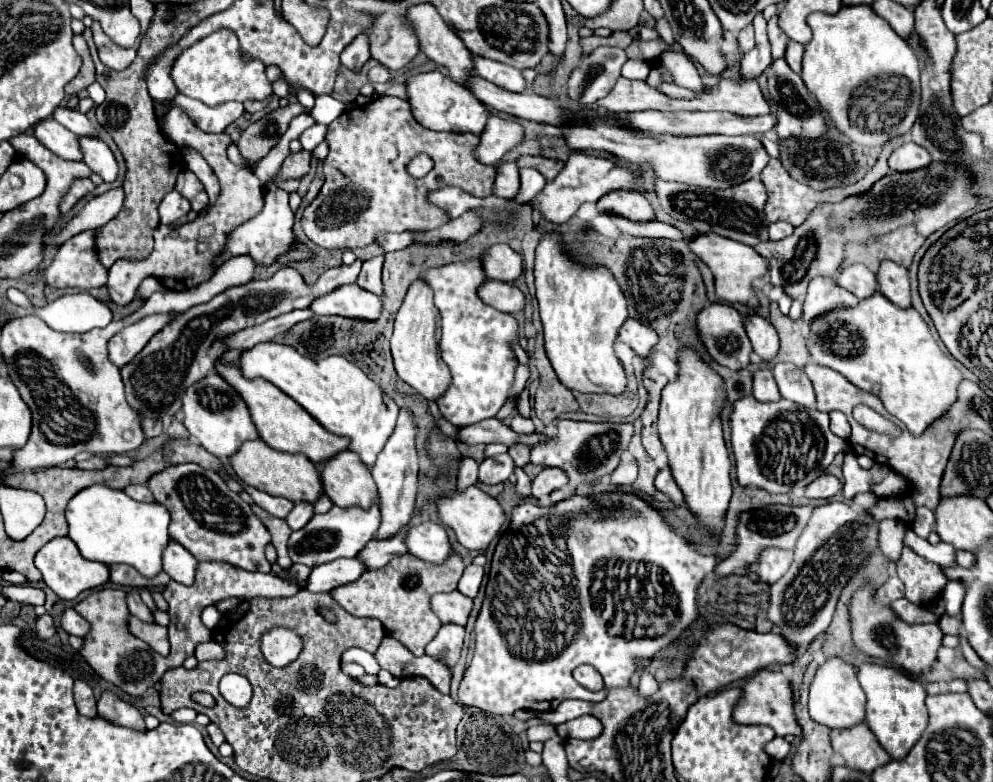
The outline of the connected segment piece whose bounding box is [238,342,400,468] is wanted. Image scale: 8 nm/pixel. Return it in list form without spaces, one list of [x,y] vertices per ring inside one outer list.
[[[262,342],[240,354],[238,368],[248,380],[264,378],[294,398],[306,412],[310,412],[326,430],[338,436],[350,438],[350,450],[358,452],[362,462],[370,468],[392,436],[398,404],[356,364],[342,356],[330,356],[324,360],[312,360],[290,348],[288,344]]]

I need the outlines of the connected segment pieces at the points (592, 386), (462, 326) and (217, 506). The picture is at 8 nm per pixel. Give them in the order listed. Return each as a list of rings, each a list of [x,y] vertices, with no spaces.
[[[546,232],[536,248],[536,264],[534,264],[534,278],[536,278],[536,298],[540,304],[540,318],[544,324],[544,340],[546,340],[546,354],[552,362],[562,384],[566,384],[574,392],[608,392],[620,394],[626,388],[626,374],[620,360],[614,354],[614,340],[618,336],[620,326],[628,318],[626,298],[618,288],[618,282],[606,268],[590,266],[578,260],[566,246],[562,234]]]
[[[482,256],[428,268],[422,272],[420,280],[426,280],[426,284],[434,290],[434,302],[442,314],[440,354],[452,372],[452,384],[438,400],[442,416],[454,426],[470,426],[496,416],[508,398],[514,372],[518,368],[514,344],[520,340],[520,326],[516,318],[506,316],[480,300],[478,286],[486,282]]]
[[[194,462],[172,464],[156,472],[146,486],[172,514],[170,538],[182,544],[198,562],[228,562],[242,570],[270,572],[270,562],[264,556],[264,546],[270,542],[266,526],[216,472]]]

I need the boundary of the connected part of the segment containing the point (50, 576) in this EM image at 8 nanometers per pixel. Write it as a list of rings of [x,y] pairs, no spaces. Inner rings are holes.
[[[68,536],[54,538],[48,544],[44,544],[38,550],[38,554],[34,558],[34,564],[44,574],[44,582],[48,584],[48,588],[52,588],[62,600],[74,600],[80,592],[90,590],[90,588],[98,588],[98,586],[106,584],[108,576],[110,576],[110,568],[106,564],[86,560],[78,552],[78,546]]]

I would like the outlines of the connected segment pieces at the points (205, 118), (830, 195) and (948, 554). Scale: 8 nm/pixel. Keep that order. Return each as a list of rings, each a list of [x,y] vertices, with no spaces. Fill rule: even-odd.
[[[180,94],[174,100],[170,100],[170,108],[174,108],[174,104],[178,104],[178,108],[182,108],[202,132],[210,134],[224,132],[226,126],[230,126],[234,120],[238,120],[244,114],[244,106],[240,102],[226,102],[210,108],[194,98]]]
[[[892,142],[882,150],[882,154],[880,154],[876,166],[874,166],[860,182],[856,182],[856,184],[852,184],[852,186],[846,186],[846,188],[828,188],[828,190],[822,190],[822,192],[812,190],[810,186],[806,186],[806,184],[802,184],[802,182],[790,178],[790,174],[788,174],[788,172],[784,170],[784,166],[780,164],[780,160],[778,160],[778,158],[770,158],[768,166],[766,166],[766,168],[762,170],[762,174],[760,174],[760,180],[762,180],[762,184],[766,186],[766,192],[768,192],[768,200],[766,200],[766,204],[764,204],[766,220],[768,220],[768,222],[784,220],[784,222],[788,222],[788,224],[792,224],[792,226],[800,226],[800,224],[804,222],[804,218],[808,216],[808,212],[810,212],[816,204],[820,204],[820,202],[840,202],[840,200],[844,200],[844,198],[850,196],[850,194],[868,192],[876,180],[880,180],[882,176],[890,174],[890,168],[888,168],[888,164],[886,164],[886,160],[888,160],[888,156],[890,156],[890,150],[892,150]]]
[[[910,528],[906,532],[904,544],[910,546],[910,548],[914,548],[914,552],[920,552],[920,556],[924,556],[930,562],[936,562],[942,568],[950,568],[950,566],[956,566],[958,564],[954,560],[954,556],[956,556],[956,548],[954,546],[950,546],[946,542],[940,542],[940,544],[932,546],[932,544],[928,544],[928,540],[918,538]]]

